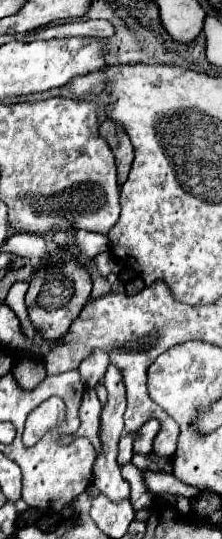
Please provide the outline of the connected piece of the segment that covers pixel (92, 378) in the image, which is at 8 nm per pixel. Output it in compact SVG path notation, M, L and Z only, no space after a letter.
M93 353L91 357L87 357L87 361L83 361L83 365L79 367L81 381L85 383L85 387L95 389L95 385L105 377L107 367L109 367L107 353Z

